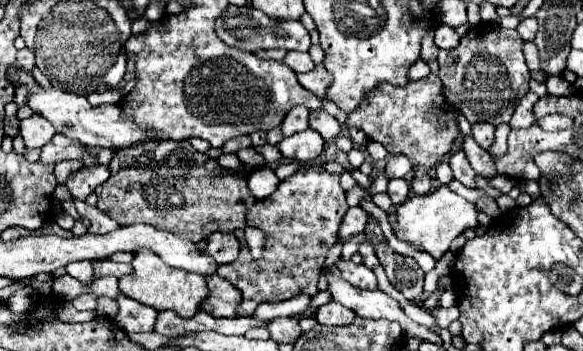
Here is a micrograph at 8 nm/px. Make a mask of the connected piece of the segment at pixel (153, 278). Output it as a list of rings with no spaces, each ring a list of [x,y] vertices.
[[[136,251],[132,267],[134,267],[134,271],[130,275],[120,277],[120,281],[118,281],[120,291],[126,297],[140,301],[142,305],[148,305],[156,311],[168,309],[168,311],[174,311],[180,317],[192,317],[198,311],[198,305],[204,299],[204,295],[208,295],[206,279],[202,275],[192,275],[188,271],[172,269],[152,251]]]

